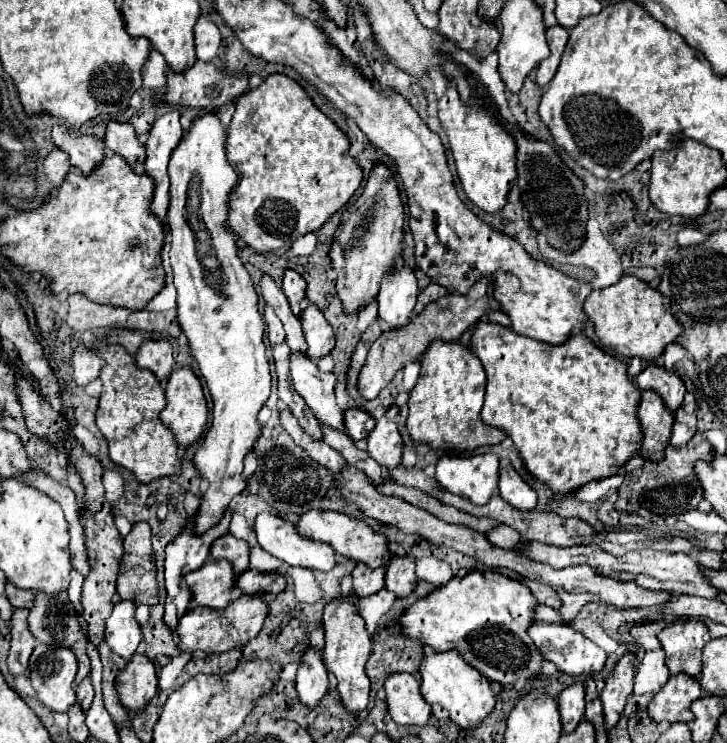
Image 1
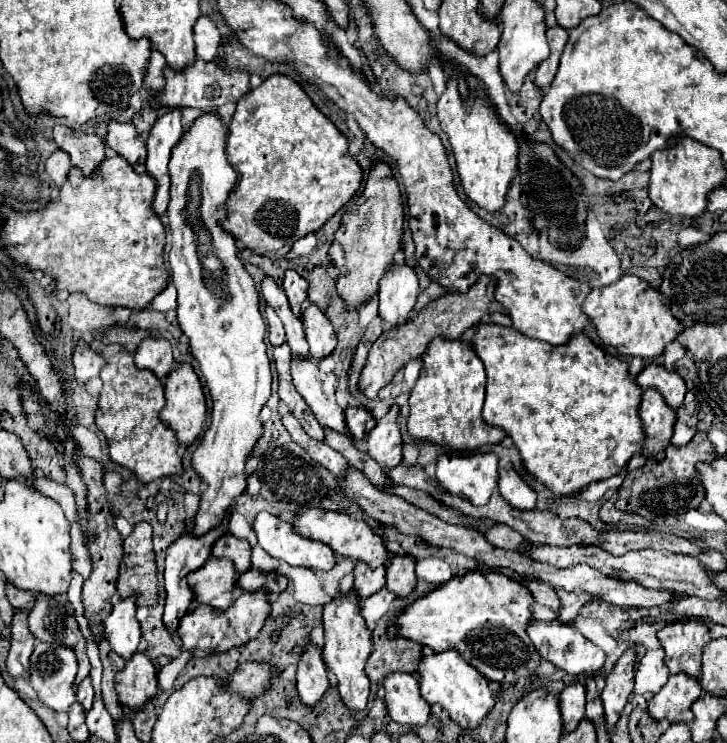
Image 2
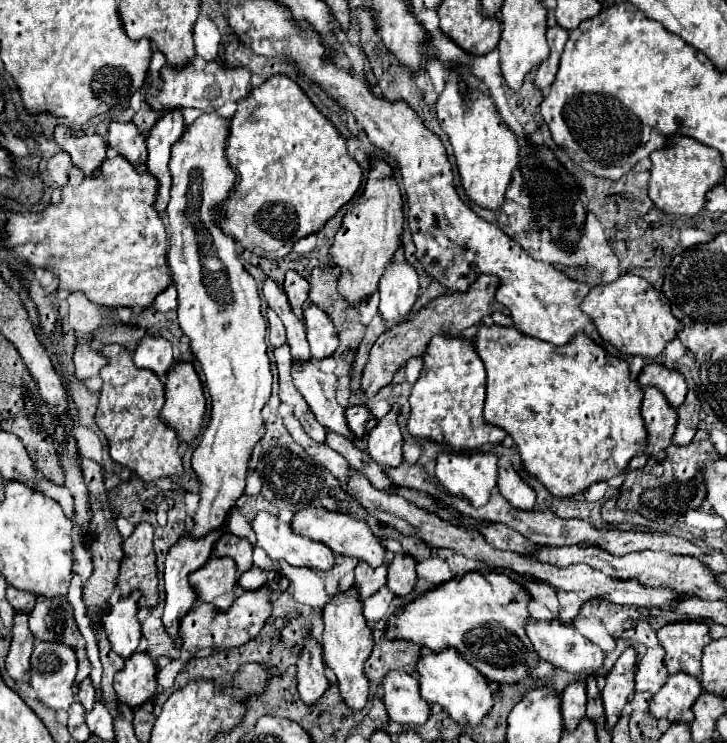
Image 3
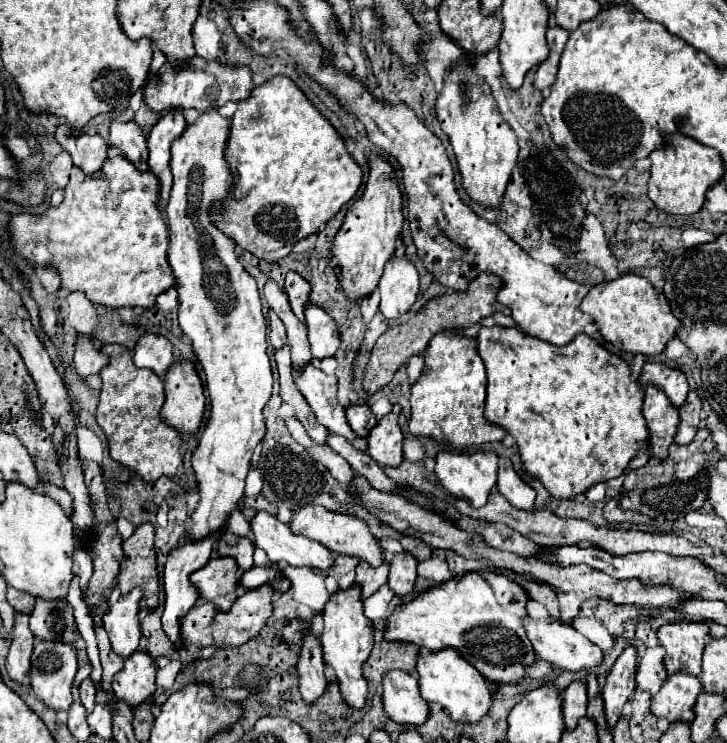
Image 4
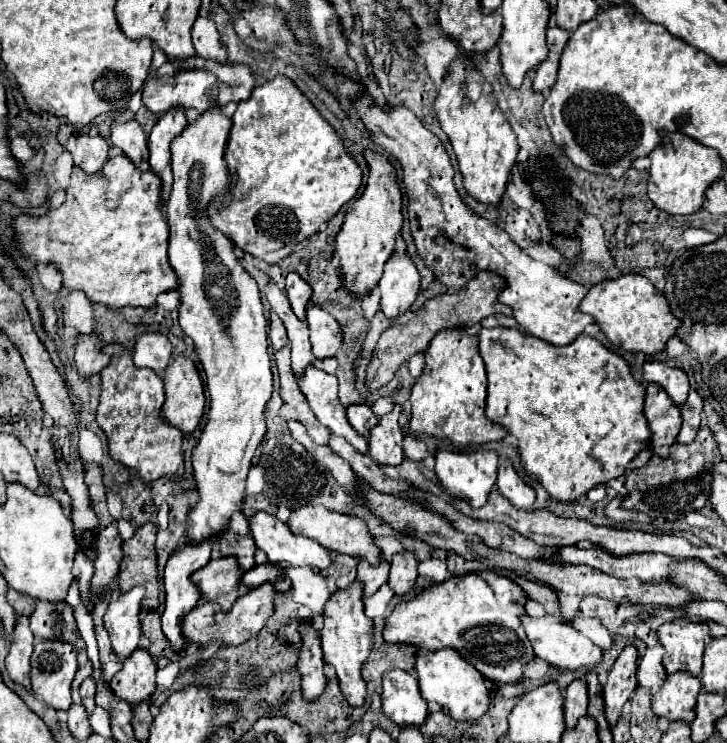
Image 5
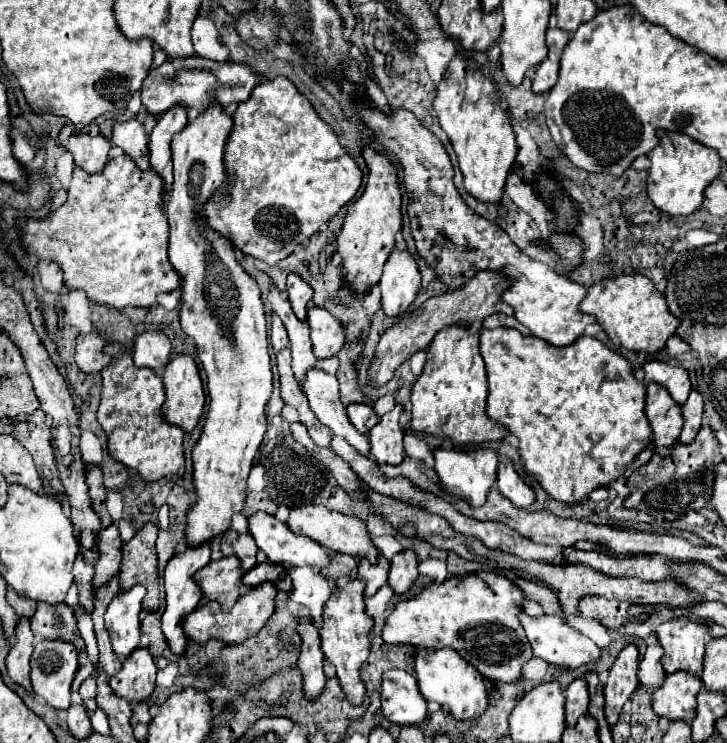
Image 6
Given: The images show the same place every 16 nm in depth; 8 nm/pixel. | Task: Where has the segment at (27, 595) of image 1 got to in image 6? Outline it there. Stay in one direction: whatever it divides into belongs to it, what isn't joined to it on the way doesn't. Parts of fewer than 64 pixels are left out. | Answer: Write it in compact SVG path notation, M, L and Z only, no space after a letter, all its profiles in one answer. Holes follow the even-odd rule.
M12 588L8 590L8 604L14 608L14 612L18 616L24 616L24 618L32 618L34 612L36 612L36 602L34 600L24 600L22 596L16 596L16 592L12 592Z

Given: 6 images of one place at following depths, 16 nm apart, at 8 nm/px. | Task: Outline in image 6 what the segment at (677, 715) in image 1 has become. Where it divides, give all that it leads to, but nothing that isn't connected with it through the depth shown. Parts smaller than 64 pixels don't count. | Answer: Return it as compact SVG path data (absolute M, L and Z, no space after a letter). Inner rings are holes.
M688 672L668 674L664 684L652 694L652 708L658 716L668 720L692 722L696 716L696 694L702 680Z

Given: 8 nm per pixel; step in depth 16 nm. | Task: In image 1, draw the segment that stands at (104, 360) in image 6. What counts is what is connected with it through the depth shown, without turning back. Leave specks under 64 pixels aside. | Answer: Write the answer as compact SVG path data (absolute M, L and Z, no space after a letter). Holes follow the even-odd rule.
M82 342L76 346L74 356L72 356L72 366L74 366L74 380L78 386L86 386L90 380L94 380L102 366L104 360L90 348L86 348Z

